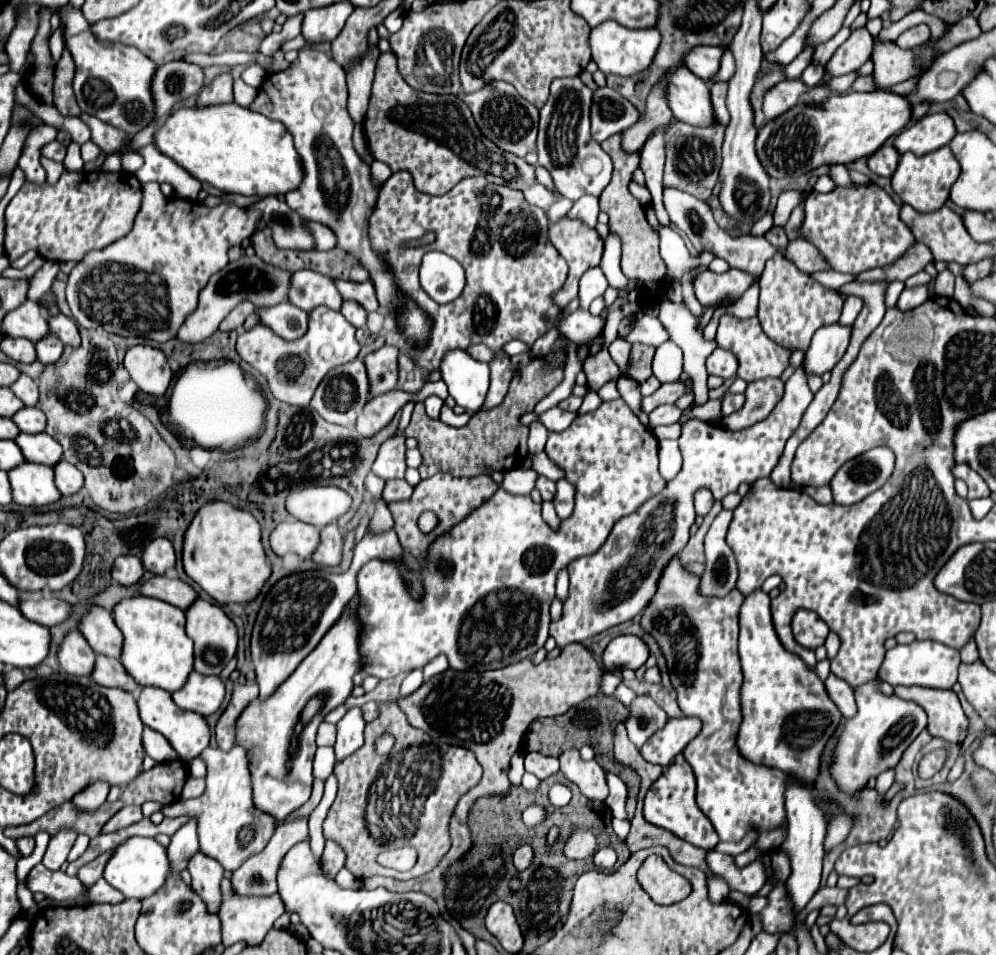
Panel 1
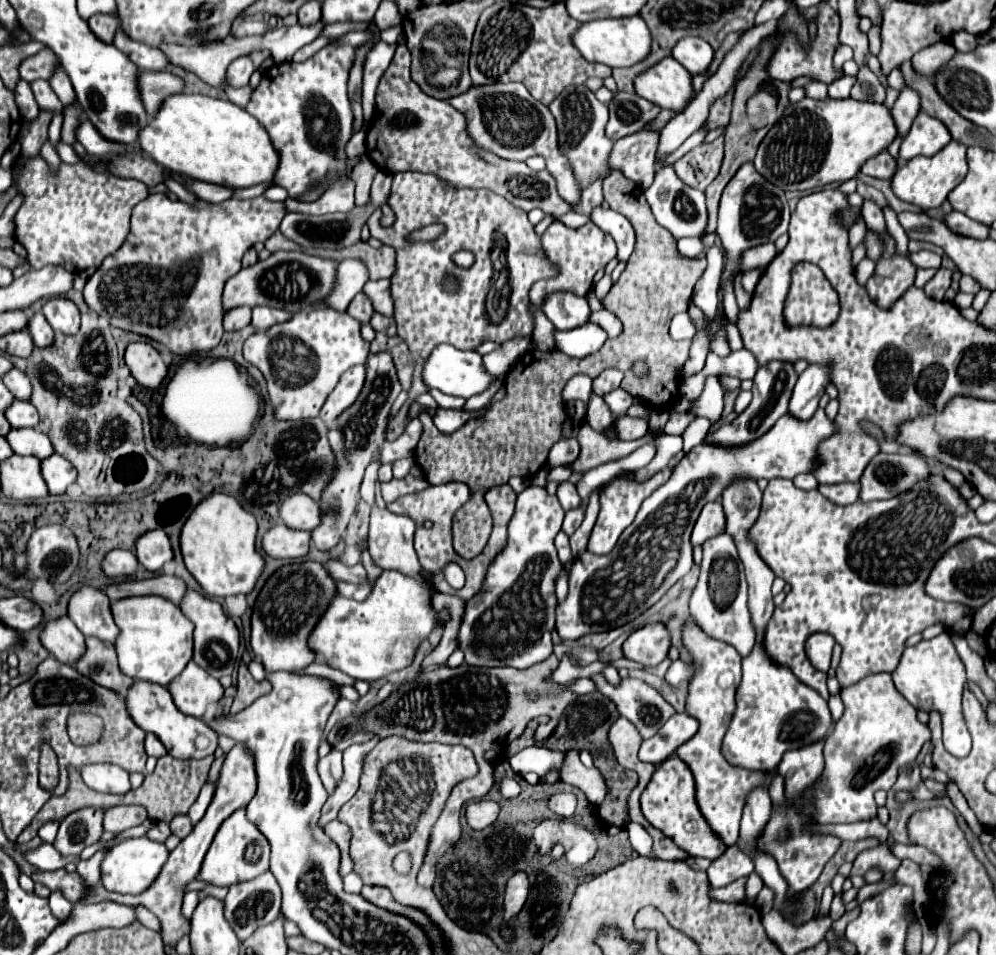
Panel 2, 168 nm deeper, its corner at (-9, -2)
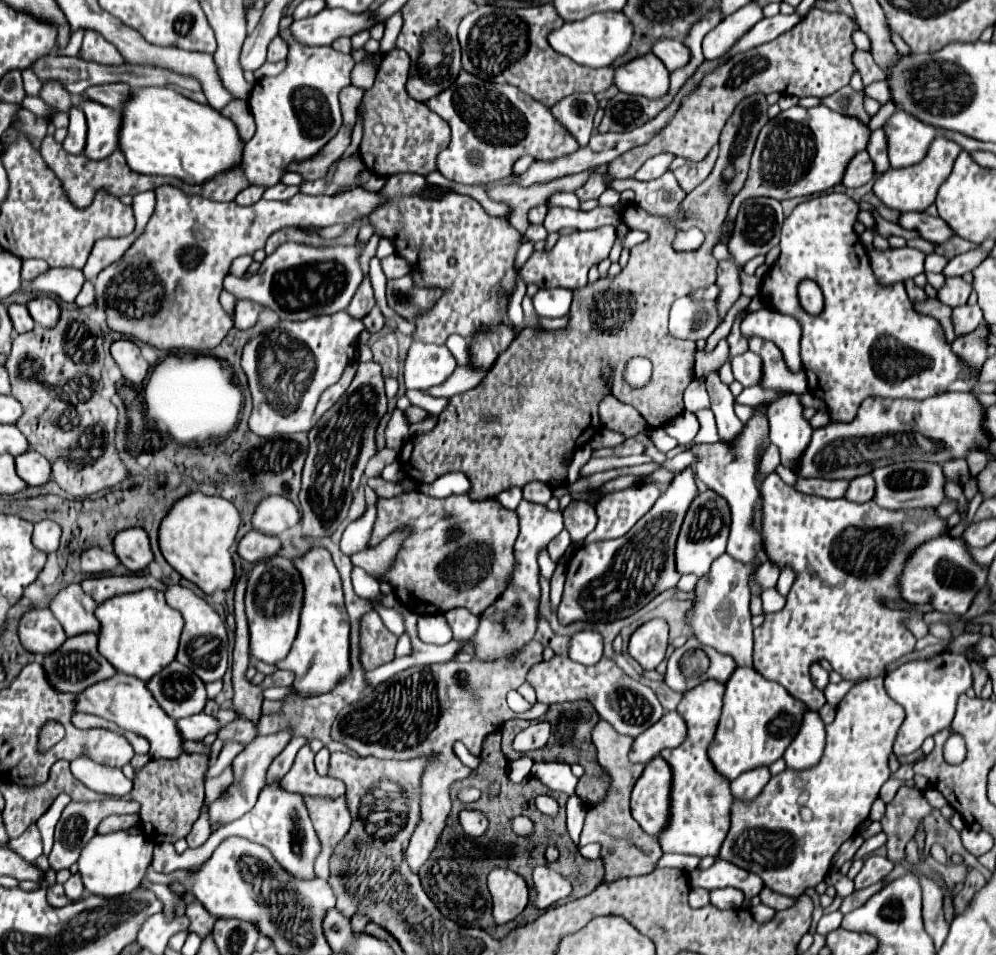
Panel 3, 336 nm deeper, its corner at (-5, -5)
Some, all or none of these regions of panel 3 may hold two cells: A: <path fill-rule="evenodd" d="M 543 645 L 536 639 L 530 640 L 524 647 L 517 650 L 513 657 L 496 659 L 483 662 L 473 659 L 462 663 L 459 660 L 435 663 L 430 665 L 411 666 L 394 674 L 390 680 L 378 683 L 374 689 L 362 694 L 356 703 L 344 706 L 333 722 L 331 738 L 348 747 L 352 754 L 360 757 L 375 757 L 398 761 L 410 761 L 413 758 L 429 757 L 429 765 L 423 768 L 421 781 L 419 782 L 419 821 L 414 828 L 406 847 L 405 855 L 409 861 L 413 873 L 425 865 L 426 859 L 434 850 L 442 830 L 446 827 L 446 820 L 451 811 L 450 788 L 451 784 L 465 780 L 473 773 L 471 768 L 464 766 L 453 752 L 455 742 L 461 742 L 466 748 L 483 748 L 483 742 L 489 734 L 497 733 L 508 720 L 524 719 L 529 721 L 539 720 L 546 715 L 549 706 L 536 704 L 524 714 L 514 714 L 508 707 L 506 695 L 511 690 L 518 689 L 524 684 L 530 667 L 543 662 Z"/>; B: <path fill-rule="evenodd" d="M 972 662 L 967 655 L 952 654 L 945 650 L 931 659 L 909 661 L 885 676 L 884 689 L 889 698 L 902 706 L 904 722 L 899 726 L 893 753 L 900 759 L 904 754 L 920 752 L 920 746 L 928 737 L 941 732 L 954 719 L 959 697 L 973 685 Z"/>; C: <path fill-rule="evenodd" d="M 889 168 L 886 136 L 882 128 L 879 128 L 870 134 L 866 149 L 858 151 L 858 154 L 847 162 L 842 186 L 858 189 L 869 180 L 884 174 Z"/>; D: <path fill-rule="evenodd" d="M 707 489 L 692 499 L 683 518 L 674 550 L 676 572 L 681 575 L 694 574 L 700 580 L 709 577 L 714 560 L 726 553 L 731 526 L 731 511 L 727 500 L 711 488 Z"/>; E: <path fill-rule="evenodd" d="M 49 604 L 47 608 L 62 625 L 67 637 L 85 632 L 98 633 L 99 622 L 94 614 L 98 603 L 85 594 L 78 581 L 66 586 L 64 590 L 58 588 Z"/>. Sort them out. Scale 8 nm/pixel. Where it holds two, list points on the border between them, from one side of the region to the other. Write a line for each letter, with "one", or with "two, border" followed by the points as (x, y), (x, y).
A: one
B: one
C: two, border (866, 149), (871, 163), (875, 176)
D: one
E: one

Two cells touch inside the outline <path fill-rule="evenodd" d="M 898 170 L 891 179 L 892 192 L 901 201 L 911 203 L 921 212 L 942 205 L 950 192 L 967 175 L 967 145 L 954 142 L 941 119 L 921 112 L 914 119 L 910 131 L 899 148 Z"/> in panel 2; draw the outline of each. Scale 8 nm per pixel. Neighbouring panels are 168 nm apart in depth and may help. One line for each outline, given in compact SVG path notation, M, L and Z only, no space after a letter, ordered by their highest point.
M921 112L900 145L898 162L907 162L919 156L933 157L952 140L948 127L941 119Z
M952 140L933 157L919 156L900 163L891 179L892 192L901 201L911 203L921 212L926 212L928 209L940 207L948 194L962 183L967 171L967 145Z

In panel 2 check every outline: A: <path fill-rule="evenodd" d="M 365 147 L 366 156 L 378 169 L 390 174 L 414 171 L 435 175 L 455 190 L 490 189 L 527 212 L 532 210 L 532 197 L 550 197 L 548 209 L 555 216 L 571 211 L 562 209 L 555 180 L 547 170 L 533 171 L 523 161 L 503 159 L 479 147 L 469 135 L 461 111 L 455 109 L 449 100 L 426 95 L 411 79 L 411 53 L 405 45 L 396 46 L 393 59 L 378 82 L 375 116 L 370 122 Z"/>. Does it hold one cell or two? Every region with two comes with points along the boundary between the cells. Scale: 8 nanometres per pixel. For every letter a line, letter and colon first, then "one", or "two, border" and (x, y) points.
A: one

